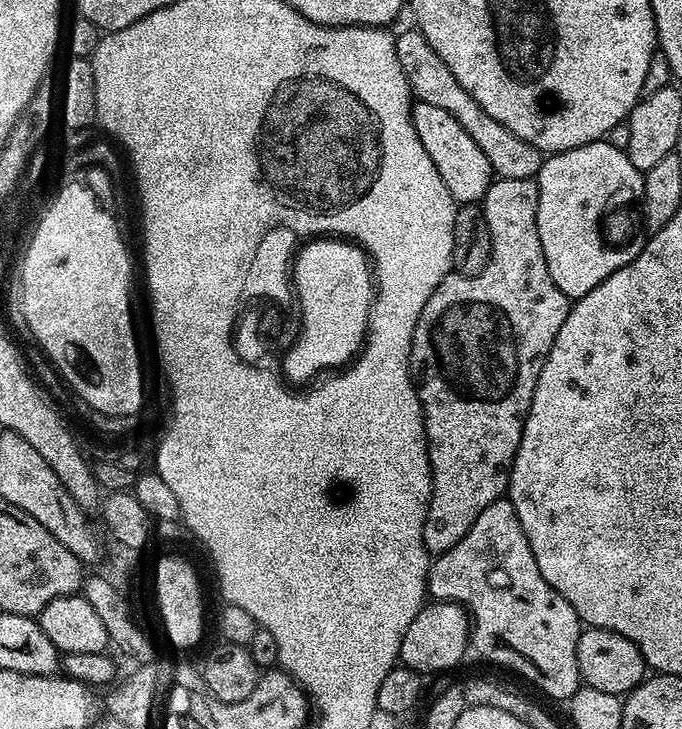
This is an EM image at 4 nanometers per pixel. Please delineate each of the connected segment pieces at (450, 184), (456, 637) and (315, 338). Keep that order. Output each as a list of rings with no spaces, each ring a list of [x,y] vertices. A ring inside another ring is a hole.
[[[416,100],[412,106],[412,125],[418,130],[418,138],[422,138],[422,146],[430,154],[438,174],[442,174],[442,182],[446,182],[446,190],[455,198],[457,205],[474,204],[483,201],[486,190],[492,185],[494,173],[490,166],[490,158],[482,152],[482,146],[474,142],[462,126],[446,110],[438,106],[430,106],[430,102]]]
[[[450,600],[425,603],[410,622],[410,630],[402,638],[399,663],[421,674],[444,672],[452,668],[470,648],[470,616],[463,604]]]
[[[312,244],[304,256],[300,256],[300,268],[296,268],[296,280],[300,280],[300,293],[296,300],[302,306],[304,325],[300,327],[291,355],[308,360],[312,372],[323,368],[340,370],[360,355],[366,339],[364,316],[370,316],[368,304],[368,268],[364,268],[364,256],[356,248],[344,248],[344,244]]]

